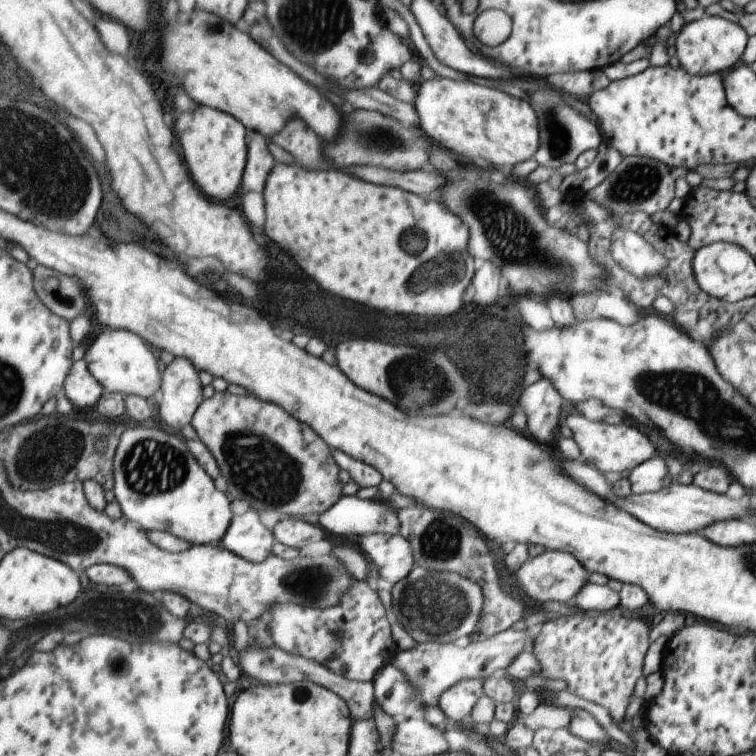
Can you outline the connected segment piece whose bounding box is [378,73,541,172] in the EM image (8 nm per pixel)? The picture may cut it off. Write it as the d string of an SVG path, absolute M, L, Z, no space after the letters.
M392 73L386 74L378 82L378 88L398 100L414 100L412 104L418 114L418 130L434 144L438 142L436 145L447 152L454 150L464 156L490 156L494 166L500 166L508 172L510 166L529 160L540 148L540 116L535 110L530 110L528 102L508 96L500 90L439 75L422 81L422 86L416 88L415 84L403 77L394 78Z

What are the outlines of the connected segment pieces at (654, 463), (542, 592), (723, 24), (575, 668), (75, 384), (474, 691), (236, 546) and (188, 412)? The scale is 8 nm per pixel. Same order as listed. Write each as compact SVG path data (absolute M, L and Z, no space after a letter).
M659 457L637 466L627 479L634 494L658 492L673 482L665 460Z
M544 551L536 557L529 559L516 570L512 577L520 586L520 594L538 600L538 602L548 602L556 600L560 603L572 604L572 601L582 592L584 578L586 578L586 568L584 564L573 554L566 552Z
M704 14L700 20L684 25L677 34L673 35L672 42L677 48L676 56L680 67L688 74L706 76L706 74L720 74L732 68L742 56L742 52L745 52L744 48L749 42L749 34L746 34L745 27L734 24L726 18Z
M618 605L608 612L600 612L595 618L579 610L575 616L550 619L535 629L537 635L533 646L542 668L542 678L566 682L570 693L604 706L617 724L626 718L634 686L644 674L642 664L650 644L648 624L640 618L622 616L623 611L624 608Z
M86 359L75 361L64 391L78 408L96 406L105 396L104 385L94 376L90 362Z
M464 678L442 692L438 708L446 718L454 722L463 722L470 717L471 710L482 695L484 695L484 679Z
M250 510L234 516L229 532L222 539L226 550L237 554L241 559L259 563L272 552L272 532L260 522L258 512Z
M176 358L170 366L166 366L164 376L162 376L160 395L155 401L157 419L161 424L172 426L176 430L190 425L190 422L193 422L194 414L202 405L202 400L204 400L204 396L202 396L198 372L186 358Z

